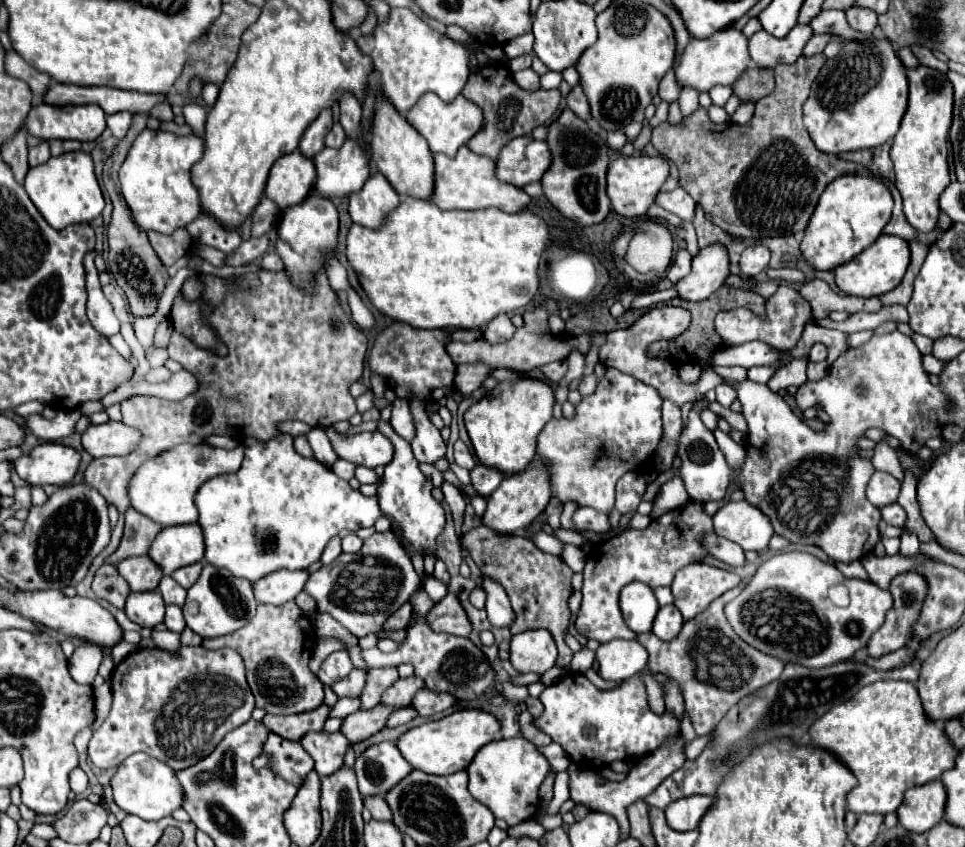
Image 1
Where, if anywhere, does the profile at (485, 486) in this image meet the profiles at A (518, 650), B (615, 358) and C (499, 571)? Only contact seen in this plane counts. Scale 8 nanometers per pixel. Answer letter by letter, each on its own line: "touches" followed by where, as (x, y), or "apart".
A: apart
B: apart
C: apart

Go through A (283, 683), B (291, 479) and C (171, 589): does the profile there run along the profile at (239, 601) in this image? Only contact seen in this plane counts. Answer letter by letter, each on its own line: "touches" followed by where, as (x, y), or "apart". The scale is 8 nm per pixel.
A: touches (235, 630)
B: touches (229, 571)
C: touches (185, 598)

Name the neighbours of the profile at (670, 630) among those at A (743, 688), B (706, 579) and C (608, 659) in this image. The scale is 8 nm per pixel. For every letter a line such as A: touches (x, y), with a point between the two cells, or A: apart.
A: touches (668, 640)
B: touches (679, 611)
C: apart

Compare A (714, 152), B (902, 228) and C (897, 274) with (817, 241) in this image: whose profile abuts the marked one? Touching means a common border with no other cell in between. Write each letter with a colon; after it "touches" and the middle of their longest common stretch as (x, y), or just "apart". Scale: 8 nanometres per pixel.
A: touches (824, 190)
B: touches (886, 224)
C: touches (858, 253)

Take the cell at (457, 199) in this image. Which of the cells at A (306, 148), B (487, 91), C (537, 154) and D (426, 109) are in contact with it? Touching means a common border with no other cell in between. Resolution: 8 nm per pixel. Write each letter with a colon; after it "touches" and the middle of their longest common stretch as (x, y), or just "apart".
A: apart
B: touches (479, 154)
C: touches (503, 180)
D: touches (448, 155)

